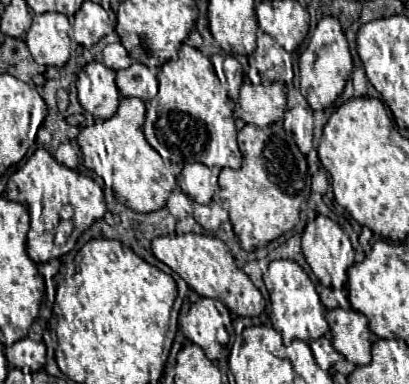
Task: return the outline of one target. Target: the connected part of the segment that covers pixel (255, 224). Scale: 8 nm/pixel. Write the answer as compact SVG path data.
M283 121L265 129L245 125L237 133L237 143L243 155L243 165L237 171L228 167L221 169L219 195L229 213L239 245L245 251L253 251L257 247L265 247L299 223L301 205L311 193L311 185L307 181L309 169L305 155L295 145L295 139L285 133Z

